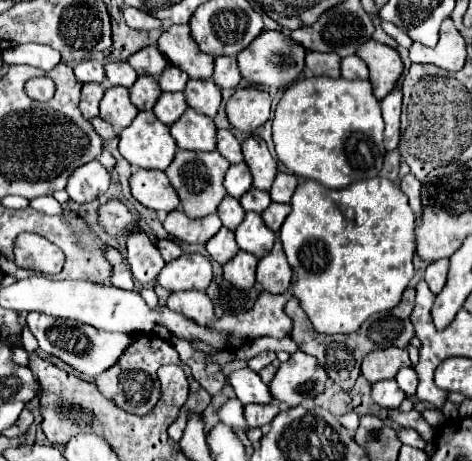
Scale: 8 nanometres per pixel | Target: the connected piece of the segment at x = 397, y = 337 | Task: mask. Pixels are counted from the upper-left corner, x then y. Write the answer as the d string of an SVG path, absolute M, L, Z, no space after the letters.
M407 287L403 293L401 303L397 305L397 309L385 313L385 317L381 319L381 313L371 315L355 333L341 333L341 335L321 335L313 331L313 325L309 323L307 315L301 311L301 305L297 303L297 299L293 297L287 305L285 305L285 313L293 319L293 331L291 331L291 339L299 345L299 349L307 355L317 357L317 361L321 363L321 367L325 367L329 379L339 385L343 391L349 391L355 385L355 379L361 373L361 361L369 351L375 349L387 349L387 347L407 347L409 339L415 335L413 325L409 321L409 315L415 307L415 289Z

